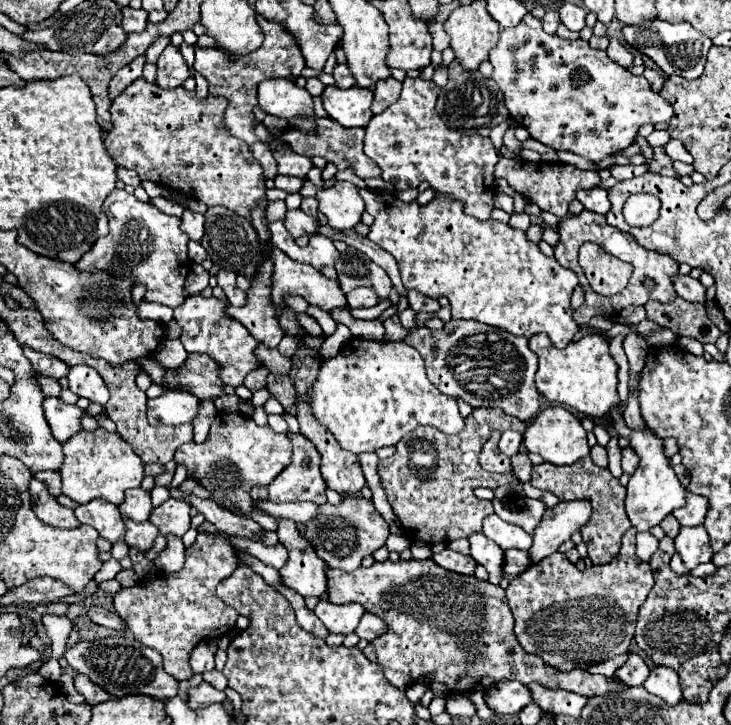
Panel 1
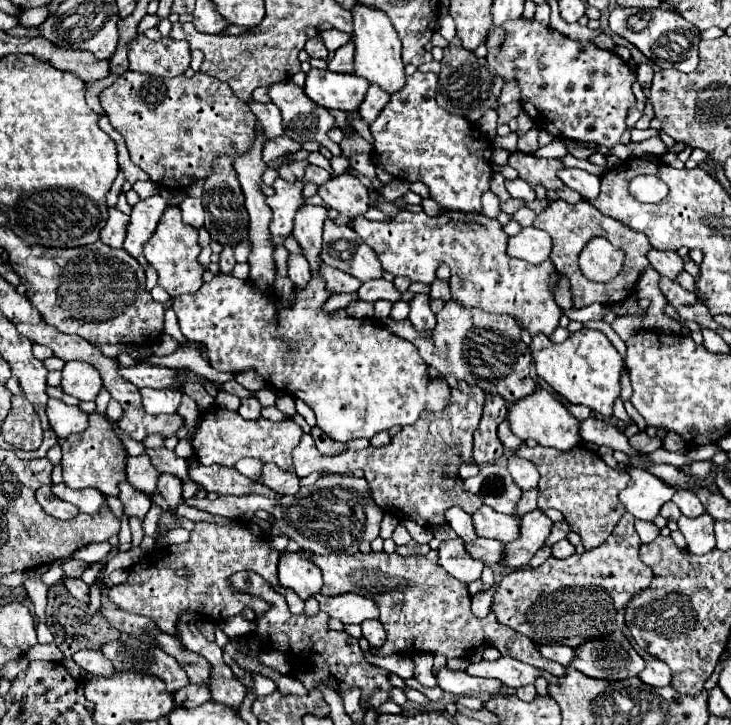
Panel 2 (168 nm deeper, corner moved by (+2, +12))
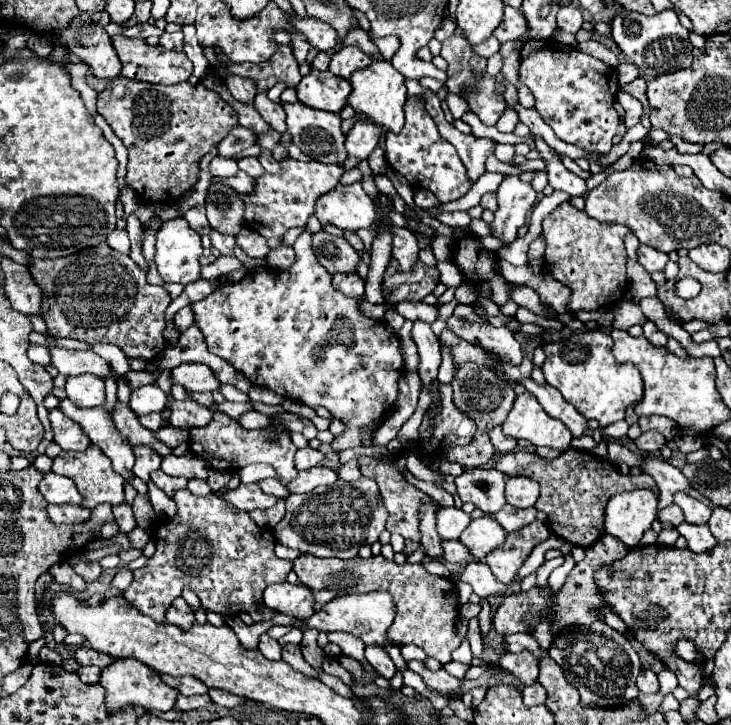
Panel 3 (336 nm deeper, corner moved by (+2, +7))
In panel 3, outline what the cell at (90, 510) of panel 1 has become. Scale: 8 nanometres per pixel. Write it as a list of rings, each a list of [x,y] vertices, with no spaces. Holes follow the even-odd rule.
[[[45,473],[43,481],[39,483],[39,491],[47,499],[47,503],[83,503],[83,497],[79,495],[75,483],[63,475]]]

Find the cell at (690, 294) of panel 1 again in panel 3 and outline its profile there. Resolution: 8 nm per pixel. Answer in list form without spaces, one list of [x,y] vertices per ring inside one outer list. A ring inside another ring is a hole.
[[[641,245],[639,251],[639,263],[647,269],[647,273],[657,273],[657,271],[663,271],[667,261],[669,261],[669,255],[667,253],[661,253],[653,247],[647,247],[647,245]]]

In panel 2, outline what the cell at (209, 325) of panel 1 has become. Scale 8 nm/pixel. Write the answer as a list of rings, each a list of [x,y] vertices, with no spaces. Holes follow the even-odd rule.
[[[305,204],[295,216],[293,236],[303,248],[303,256],[311,266],[311,280],[305,288],[295,288],[295,302],[291,306],[279,304],[279,298],[275,294],[259,290],[249,280],[239,280],[235,276],[225,276],[223,272],[219,272],[195,294],[173,298],[173,310],[179,318],[183,336],[207,346],[207,356],[215,370],[231,374],[255,370],[279,392],[303,400],[315,412],[319,428],[335,442],[373,438],[375,434],[393,426],[413,424],[423,410],[441,412],[449,402],[449,384],[443,378],[437,378],[433,382],[429,380],[427,364],[425,360],[421,360],[417,348],[411,342],[381,328],[375,318],[353,318],[343,310],[323,310],[323,304],[331,296],[325,288],[325,280],[319,276],[321,232],[325,218],[327,210],[313,204]]]

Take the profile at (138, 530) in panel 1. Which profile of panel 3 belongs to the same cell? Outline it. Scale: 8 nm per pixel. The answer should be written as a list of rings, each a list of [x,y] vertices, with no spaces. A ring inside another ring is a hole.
[[[63,399],[59,409],[83,427],[91,443],[99,445],[101,451],[113,461],[113,471],[125,479],[125,485],[131,485],[131,481],[135,479],[133,475],[135,455],[133,455],[133,449],[127,445],[127,441],[117,433],[115,425],[109,421],[107,411],[103,407],[81,409],[81,407],[75,407],[69,399]]]

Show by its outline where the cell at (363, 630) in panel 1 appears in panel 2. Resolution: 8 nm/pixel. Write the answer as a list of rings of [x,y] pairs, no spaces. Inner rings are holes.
[[[367,620],[361,624],[363,628],[363,638],[369,642],[371,648],[381,648],[385,644],[385,630],[379,620]]]

